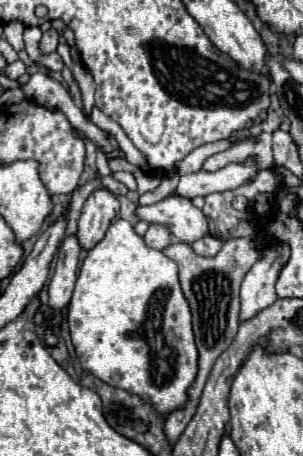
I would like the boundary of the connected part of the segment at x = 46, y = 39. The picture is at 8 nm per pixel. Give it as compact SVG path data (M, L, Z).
M52 28L52 30L48 30L48 32L44 32L44 36L42 36L42 40L40 40L40 52L42 54L50 54L50 52L54 52L56 48L58 48L58 32Z

